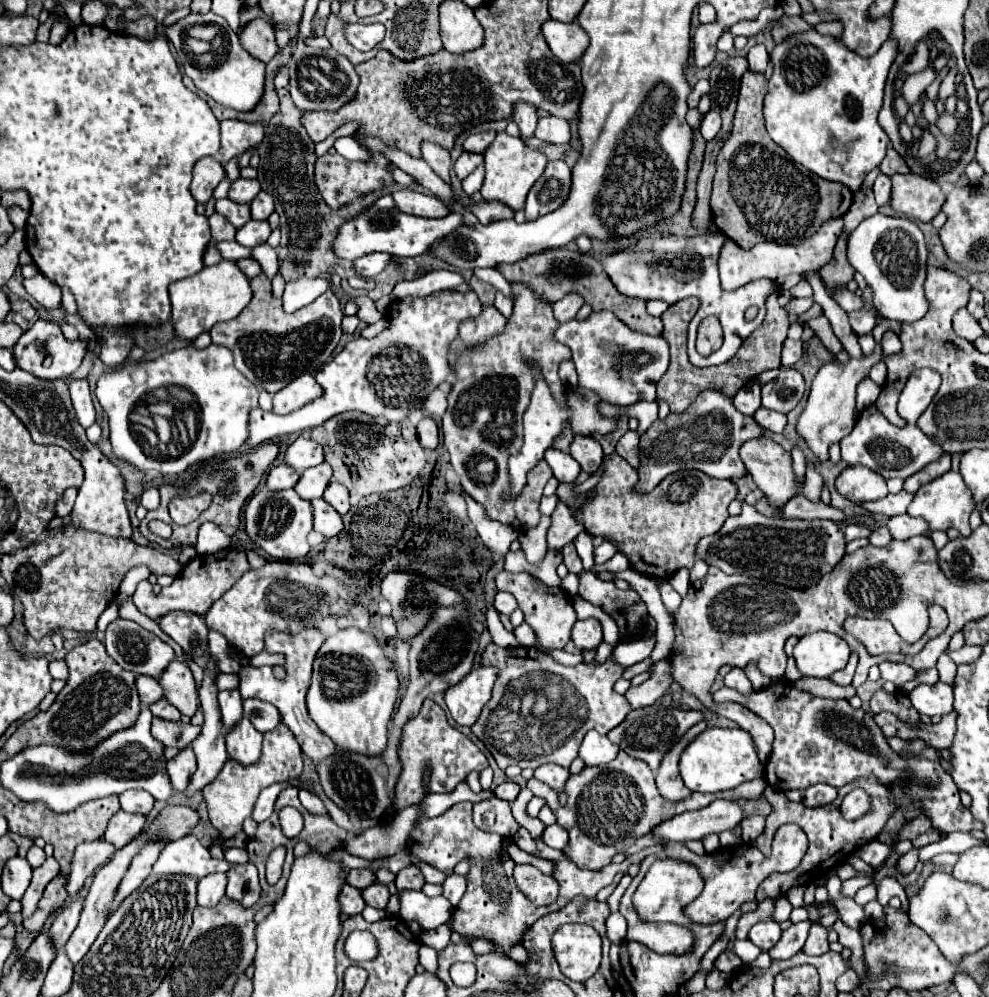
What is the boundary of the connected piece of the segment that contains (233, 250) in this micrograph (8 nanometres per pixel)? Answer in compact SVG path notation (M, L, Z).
M210 241L210 245L216 247L220 257L226 259L226 261L238 261L242 257L250 257L250 249L246 249L244 245L236 245L234 241L232 243L228 243L228 241L220 241L220 243L218 241Z

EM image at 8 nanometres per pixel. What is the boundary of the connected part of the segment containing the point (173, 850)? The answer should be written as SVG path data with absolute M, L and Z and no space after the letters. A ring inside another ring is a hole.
M194 835L170 841L154 863L156 875L188 875L196 879L222 869L230 869L230 863L210 857L208 849Z

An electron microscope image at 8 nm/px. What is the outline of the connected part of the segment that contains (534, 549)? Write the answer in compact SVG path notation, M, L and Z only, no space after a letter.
M542 515L540 523L528 531L520 533L520 543L522 543L522 551L526 555L526 559L530 563L540 563L546 555L546 531L550 527L550 517Z

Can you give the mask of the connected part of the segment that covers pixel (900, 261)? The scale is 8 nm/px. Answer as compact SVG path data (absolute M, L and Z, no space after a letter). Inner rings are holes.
M876 213L864 219L848 239L848 261L858 273L864 275L866 283L874 289L874 307L882 319L912 323L926 315L926 257L928 249L924 243L924 235L918 225L906 217Z

